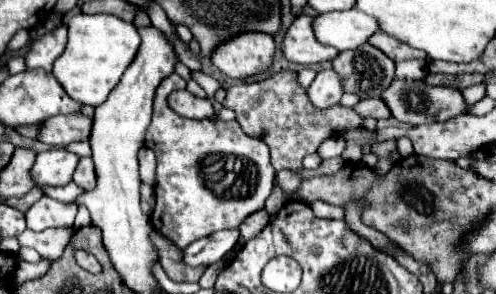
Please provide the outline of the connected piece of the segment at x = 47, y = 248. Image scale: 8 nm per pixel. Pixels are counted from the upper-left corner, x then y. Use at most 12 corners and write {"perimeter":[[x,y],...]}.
{"perimeter":[[26,228],[16,238],[54,262],[68,246],[72,228]]}

